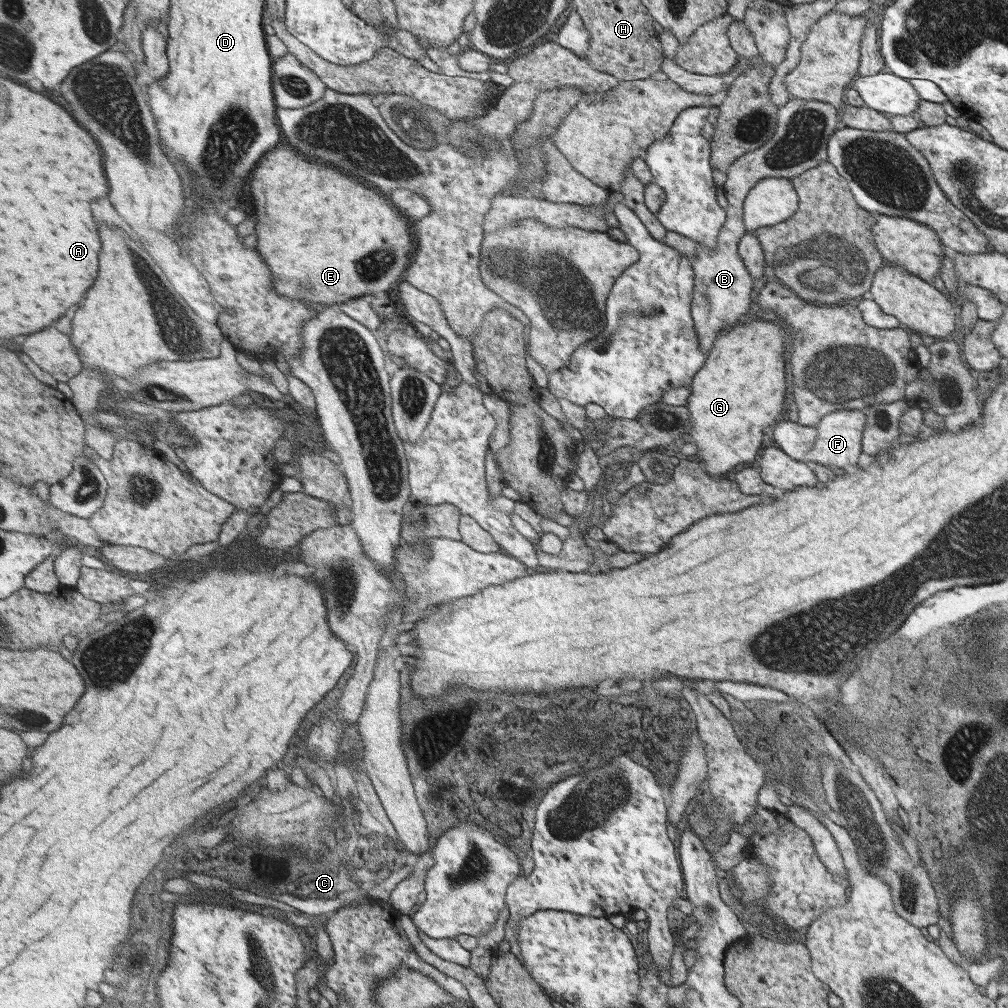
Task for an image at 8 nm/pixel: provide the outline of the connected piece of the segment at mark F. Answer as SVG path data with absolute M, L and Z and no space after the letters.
M860 409L835 410L823 416L819 423L815 424L816 439L803 460L824 467L838 469L853 469L856 467L857 457L861 454L861 437L865 426L865 413Z

